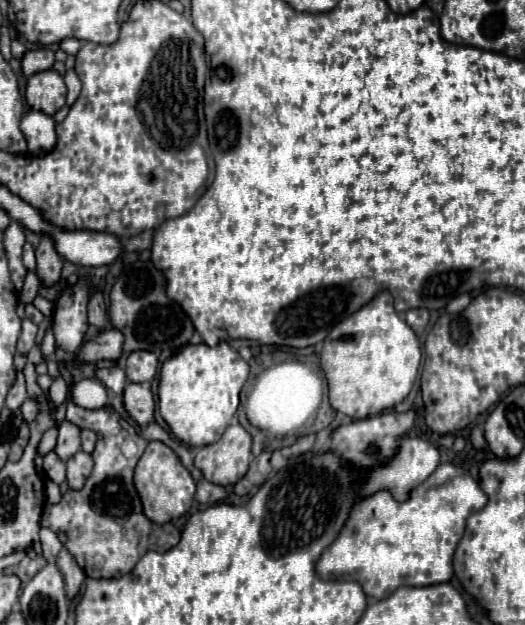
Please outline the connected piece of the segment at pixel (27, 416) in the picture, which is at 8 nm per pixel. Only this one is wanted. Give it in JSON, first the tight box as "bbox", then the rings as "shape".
{"bbox":[20,399,38,423],"shape":[[[26,399],[26,401],[24,401],[24,405],[20,407],[20,411],[22,411],[22,417],[24,417],[24,421],[26,421],[26,423],[30,423],[30,421],[36,417],[38,403],[36,403],[34,399]]]}

